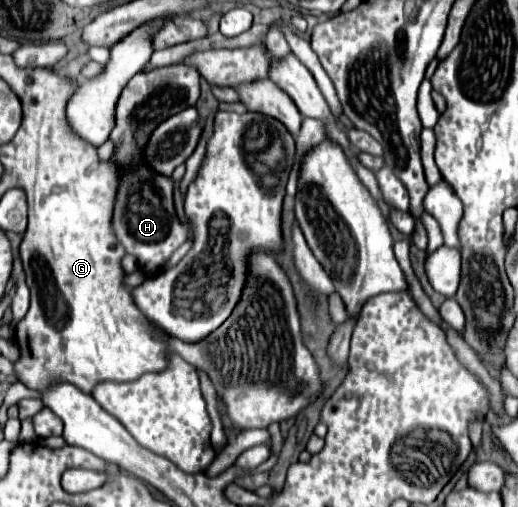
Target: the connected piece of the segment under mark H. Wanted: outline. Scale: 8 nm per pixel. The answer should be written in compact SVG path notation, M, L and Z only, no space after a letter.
M187 64L139 72L129 80L117 102L117 124L111 132L111 140L115 142L113 158L119 162L123 172L113 214L113 230L115 236L121 238L119 242L125 246L127 254L133 254L141 270L147 274L161 272L169 256L187 240L187 228L179 222L173 208L173 180L151 172L143 164L141 150L155 126L197 102L199 78L197 68Z

